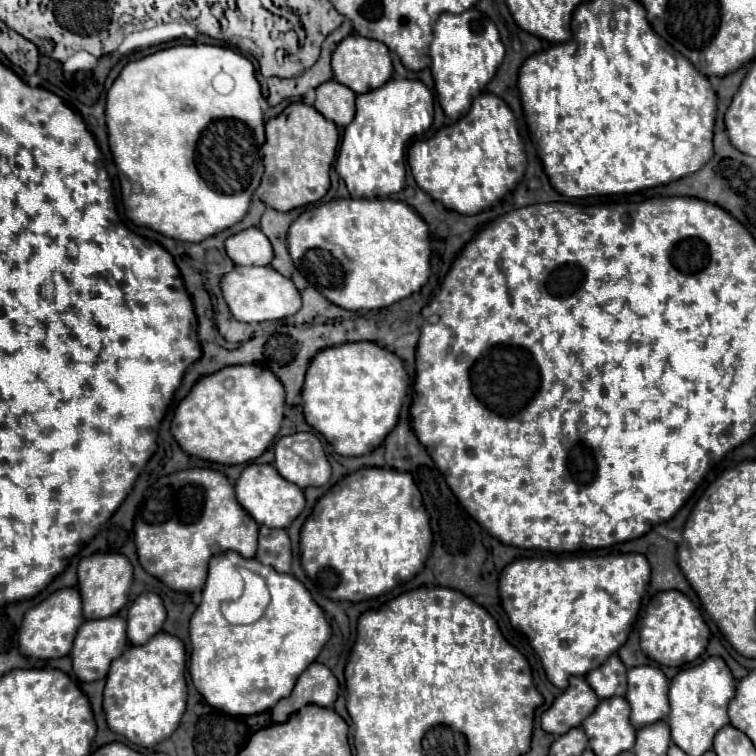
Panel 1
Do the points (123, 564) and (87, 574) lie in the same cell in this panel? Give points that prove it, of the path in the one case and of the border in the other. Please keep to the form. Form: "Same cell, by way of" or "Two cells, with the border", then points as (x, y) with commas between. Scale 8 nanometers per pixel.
Same cell, by way of (98, 575)

